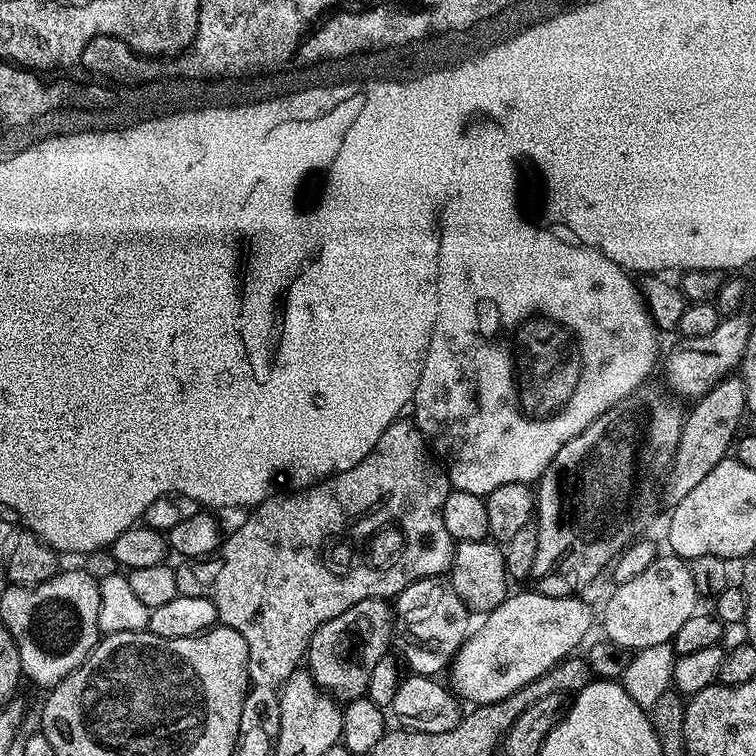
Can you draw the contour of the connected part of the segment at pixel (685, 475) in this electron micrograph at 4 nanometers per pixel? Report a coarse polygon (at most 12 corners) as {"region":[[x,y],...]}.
{"region":[[728,374],[693,404],[668,476],[686,498],[729,455],[746,416]]}

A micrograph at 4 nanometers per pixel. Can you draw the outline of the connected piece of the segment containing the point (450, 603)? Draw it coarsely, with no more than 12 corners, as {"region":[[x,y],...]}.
{"region":[[447,579],[394,600],[395,647],[435,677],[468,639],[468,608]]}

